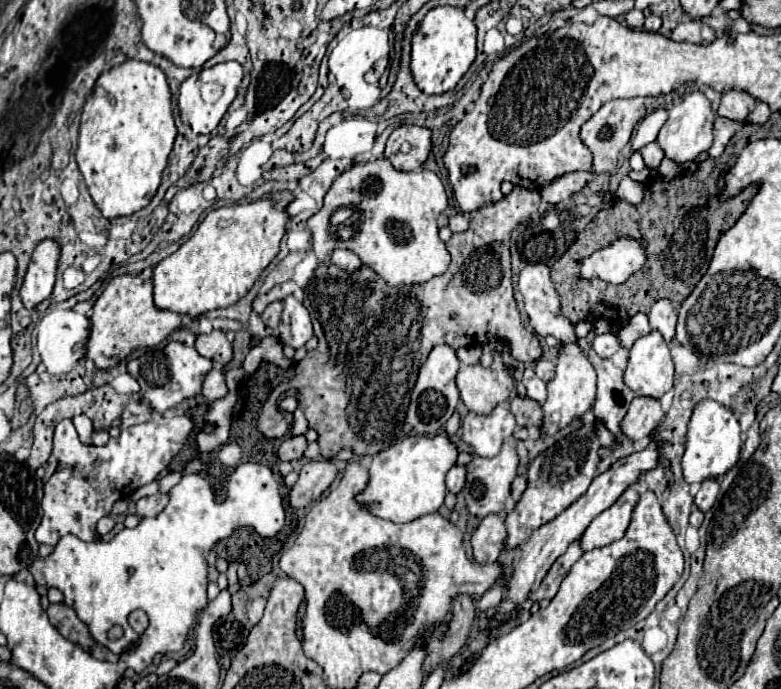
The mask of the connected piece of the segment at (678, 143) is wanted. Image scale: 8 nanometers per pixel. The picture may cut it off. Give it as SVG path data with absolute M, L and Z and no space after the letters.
M693 90L679 104L669 108L669 118L667 118L665 126L661 128L657 142L663 148L667 158L671 158L679 164L691 162L697 154L711 148L711 144L713 144L713 120L715 120L715 112L711 108L711 100L701 90Z

